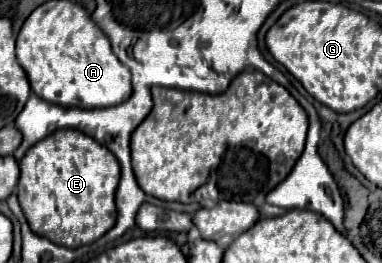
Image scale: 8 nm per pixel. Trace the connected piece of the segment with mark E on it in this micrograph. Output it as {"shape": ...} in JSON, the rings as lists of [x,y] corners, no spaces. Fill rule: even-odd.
{"shape":[[[76,129],[54,131],[44,137],[32,149],[26,151],[20,161],[20,179],[18,179],[18,201],[26,215],[28,225],[40,237],[50,239],[56,245],[64,247],[82,247],[100,239],[116,223],[116,203],[114,193],[120,179],[120,165],[108,147],[96,143],[92,137]]]}

